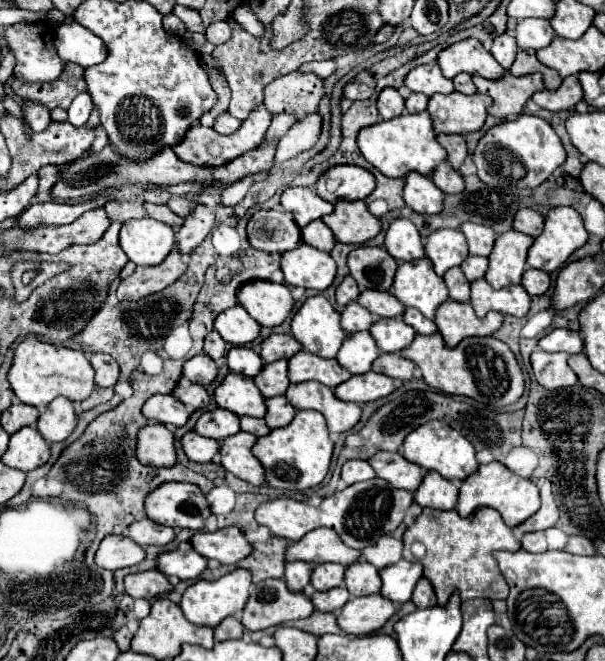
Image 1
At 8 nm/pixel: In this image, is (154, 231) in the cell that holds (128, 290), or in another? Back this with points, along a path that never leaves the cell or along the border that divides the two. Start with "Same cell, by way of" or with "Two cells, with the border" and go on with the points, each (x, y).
Two cells, with the border (137, 266), (157, 266), (176, 247)

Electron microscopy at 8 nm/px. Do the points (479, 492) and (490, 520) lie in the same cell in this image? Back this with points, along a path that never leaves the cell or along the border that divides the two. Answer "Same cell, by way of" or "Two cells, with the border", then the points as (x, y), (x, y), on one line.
Two cells, with the border (455, 509), (462, 517), (467, 517), (479, 508), (494, 508), (501, 514), (505, 524), (509, 528), (514, 529)

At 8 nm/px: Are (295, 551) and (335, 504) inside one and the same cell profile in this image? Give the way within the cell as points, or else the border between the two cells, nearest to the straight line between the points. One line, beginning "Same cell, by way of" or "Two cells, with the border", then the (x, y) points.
Two cells, with the border (293, 542), (297, 542), (297, 540), (303, 538), (305, 534), (315, 530), (315, 528), (325, 527), (334, 530), (349, 548), (360, 551)

